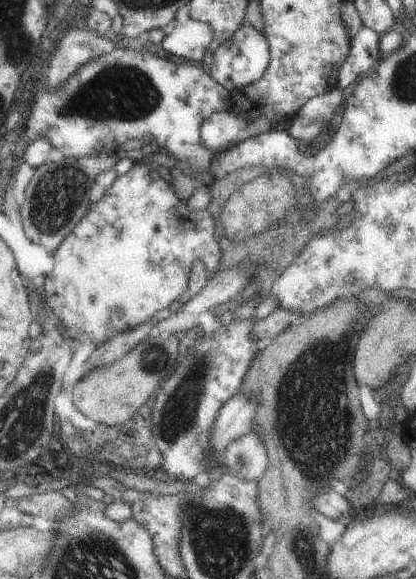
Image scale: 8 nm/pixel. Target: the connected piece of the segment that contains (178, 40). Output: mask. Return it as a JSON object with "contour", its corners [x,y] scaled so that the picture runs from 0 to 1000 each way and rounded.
{"contour":[[[454,31],[445,40],[425,40],[413,55],[385,71],[385,81],[404,95],[423,95],[471,109],[486,105],[490,88],[510,69],[512,54],[500,41]]]}

